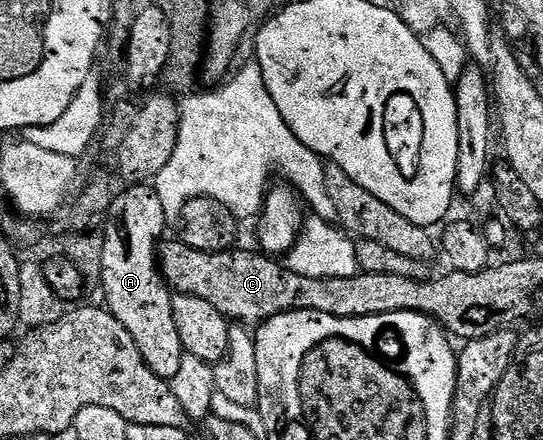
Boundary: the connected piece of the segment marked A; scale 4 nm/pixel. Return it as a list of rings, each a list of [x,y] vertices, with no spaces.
[[[132,184],[115,195],[108,213],[108,223],[104,229],[102,248],[102,268],[100,282],[104,286],[107,309],[111,310],[134,336],[134,344],[142,352],[146,364],[165,380],[170,380],[178,372],[186,353],[180,342],[178,328],[174,324],[173,291],[160,272],[158,247],[165,237],[164,205],[155,189],[148,184]]]

